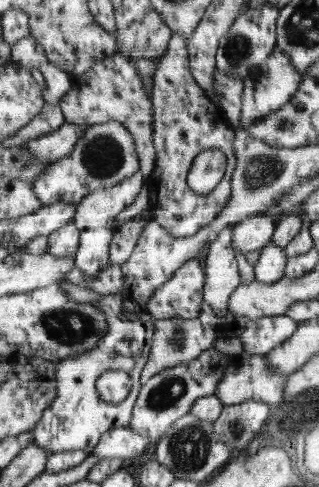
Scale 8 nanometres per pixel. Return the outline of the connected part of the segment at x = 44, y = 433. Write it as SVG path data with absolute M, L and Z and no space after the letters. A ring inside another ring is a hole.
M111 295L99 296L93 304L107 315L108 334L98 346L84 353L69 357L57 366L58 397L43 413L43 418L34 430L35 442L49 453L64 451L87 451L89 454L107 432L129 425L134 413L137 397L142 389L141 373L148 363L154 341L154 317L150 312L135 315L125 312L124 300ZM113 369L126 371L132 380L128 397L120 403L108 403L98 391L97 381L104 373Z

